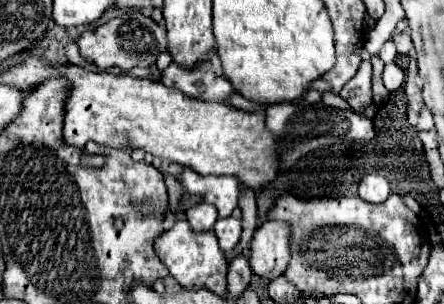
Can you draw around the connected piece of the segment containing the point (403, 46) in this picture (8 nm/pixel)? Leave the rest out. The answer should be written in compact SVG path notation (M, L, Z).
M401 33L401 35L393 35L391 37L399 49L401 55L409 55L411 49L413 49L413 43L411 43L411 35L409 33Z

